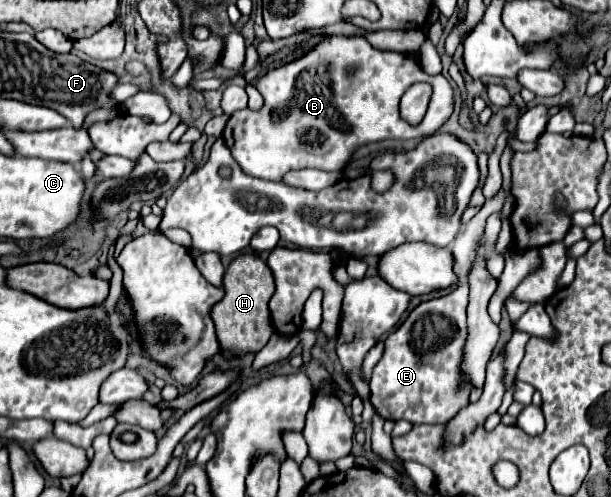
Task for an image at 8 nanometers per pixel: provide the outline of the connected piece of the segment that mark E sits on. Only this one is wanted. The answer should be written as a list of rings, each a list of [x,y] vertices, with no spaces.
[[[500,188],[500,192],[494,198],[488,198],[484,202],[484,206],[480,208],[480,212],[464,226],[462,234],[458,234],[454,238],[454,242],[448,246],[450,252],[456,258],[454,264],[454,272],[458,272],[458,288],[452,290],[448,296],[442,298],[434,298],[428,302],[422,302],[420,306],[416,306],[408,318],[384,340],[384,354],[378,360],[378,364],[372,370],[372,380],[370,380],[370,402],[376,410],[378,416],[382,416],[384,420],[408,420],[412,424],[446,424],[448,420],[452,420],[462,408],[466,408],[468,398],[472,388],[462,388],[462,384],[458,384],[458,376],[462,376],[462,372],[458,372],[458,364],[462,364],[462,344],[466,344],[466,308],[468,308],[468,282],[466,282],[466,274],[470,270],[472,258],[474,258],[474,248],[478,246],[478,238],[484,234],[484,224],[486,218],[492,212],[502,210],[506,200],[506,190]]]

